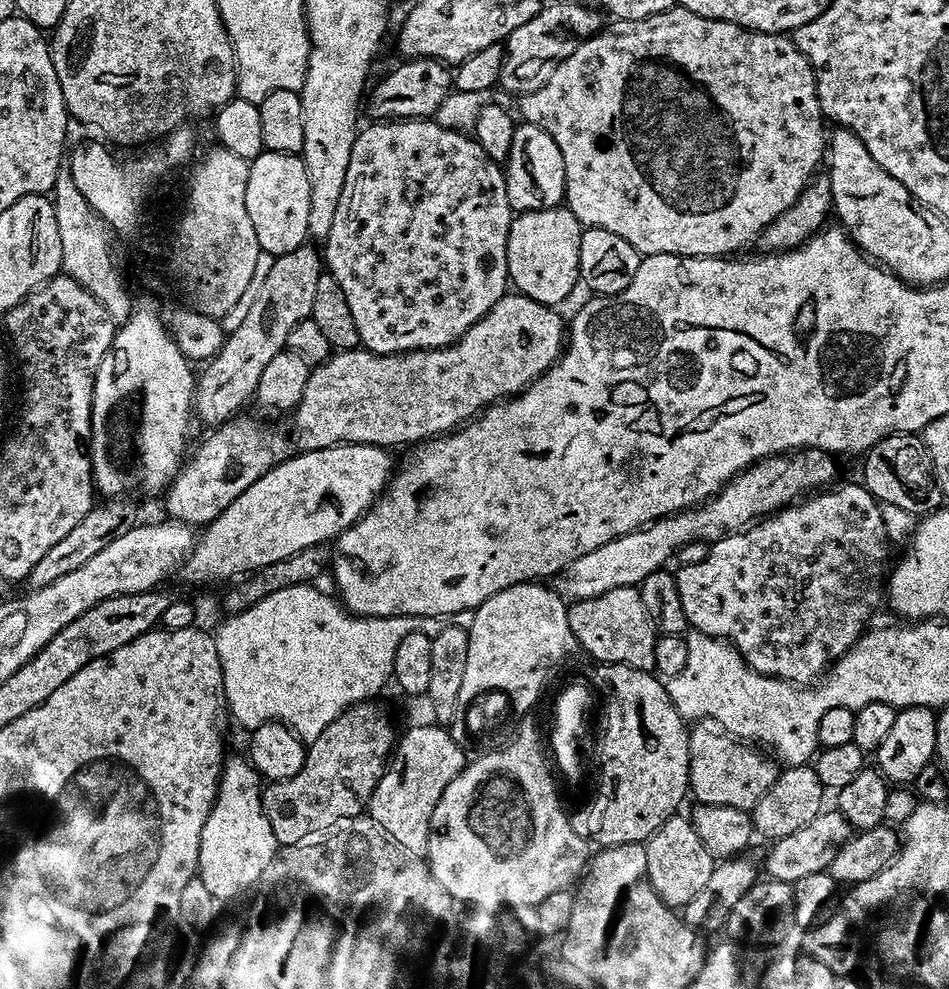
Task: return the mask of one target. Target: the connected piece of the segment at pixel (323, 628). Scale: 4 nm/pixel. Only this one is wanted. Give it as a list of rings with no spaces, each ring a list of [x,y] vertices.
[[[311,583],[286,586],[254,606],[229,615],[228,621],[214,632],[224,675],[226,708],[231,719],[233,716],[245,730],[257,728],[268,720],[279,720],[301,740],[316,740],[349,704],[365,701],[371,692],[392,680],[394,650],[398,650],[398,642],[408,632],[434,637],[446,626],[438,616],[358,616],[312,587],[316,586]]]

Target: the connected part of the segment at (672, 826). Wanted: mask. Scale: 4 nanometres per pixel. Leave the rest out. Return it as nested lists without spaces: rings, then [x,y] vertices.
[[[677,814],[671,816],[666,822],[662,822],[659,828],[648,837],[644,849],[646,850],[646,870],[650,886],[658,894],[658,898],[662,898],[662,902],[669,908],[683,909],[684,904],[690,902],[690,898],[694,898],[694,894],[698,894],[698,890],[702,890],[702,886],[706,886],[706,881],[712,873],[714,861],[706,850],[702,838],[698,838],[696,827],[693,826],[687,815]]]

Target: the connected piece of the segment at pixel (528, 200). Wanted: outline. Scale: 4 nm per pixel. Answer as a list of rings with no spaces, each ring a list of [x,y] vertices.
[[[517,123],[510,142],[510,154],[503,161],[506,194],[510,206],[517,213],[543,208],[555,208],[564,200],[564,159],[558,142],[537,124]]]

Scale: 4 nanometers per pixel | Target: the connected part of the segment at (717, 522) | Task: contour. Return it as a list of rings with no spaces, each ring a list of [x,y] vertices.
[[[820,448],[793,450],[787,454],[773,454],[740,469],[714,496],[690,508],[681,508],[669,516],[649,520],[632,532],[616,536],[610,542],[582,554],[554,577],[556,593],[565,601],[593,600],[606,590],[639,586],[654,570],[665,567],[680,548],[695,540],[715,542],[729,532],[743,530],[753,522],[787,508],[805,494],[815,493],[837,479],[837,457]]]

